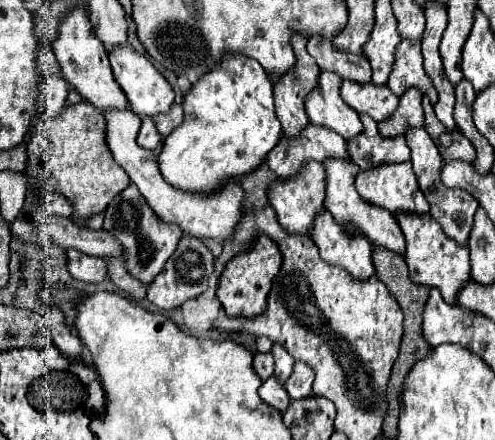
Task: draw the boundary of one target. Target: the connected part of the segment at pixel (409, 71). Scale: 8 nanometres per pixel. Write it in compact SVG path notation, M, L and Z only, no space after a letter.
M400 40L400 44L396 46L396 60L388 78L388 86L392 88L392 92L396 92L396 96L402 96L406 88L416 86L430 98L432 104L436 104L438 92L422 68L420 40Z

